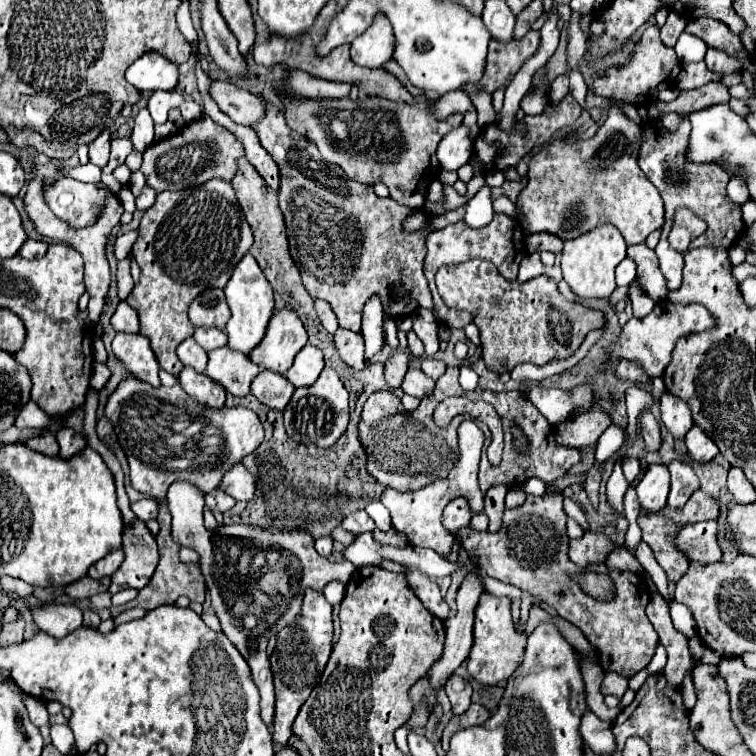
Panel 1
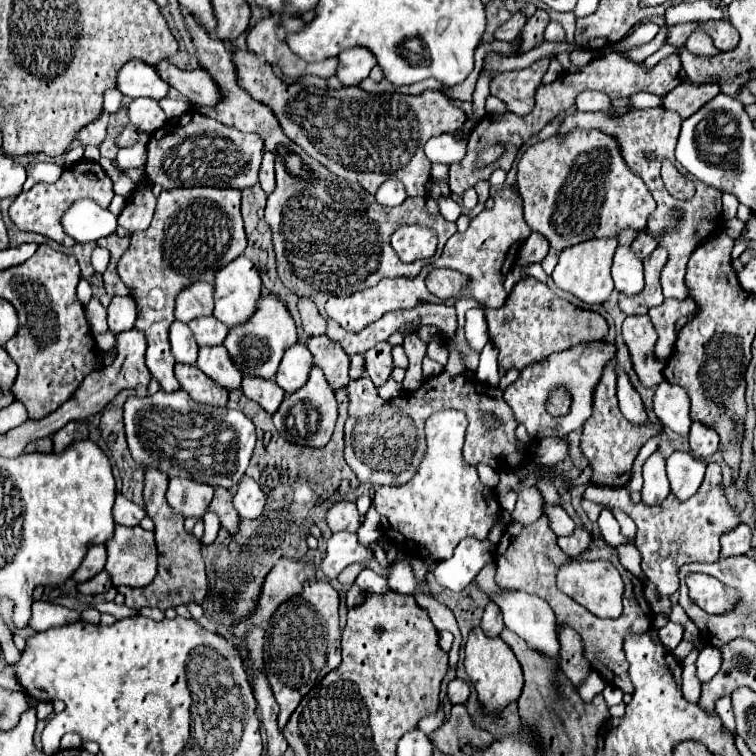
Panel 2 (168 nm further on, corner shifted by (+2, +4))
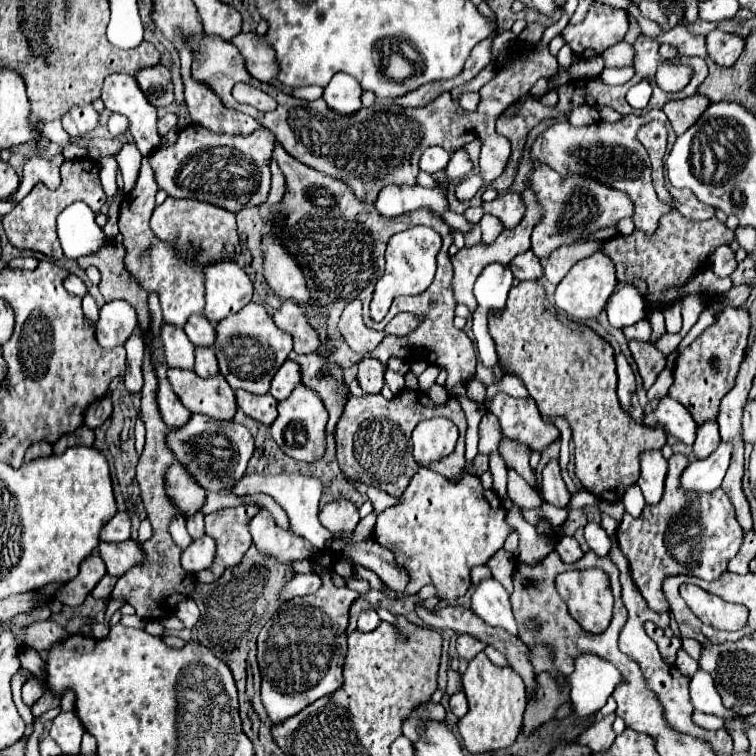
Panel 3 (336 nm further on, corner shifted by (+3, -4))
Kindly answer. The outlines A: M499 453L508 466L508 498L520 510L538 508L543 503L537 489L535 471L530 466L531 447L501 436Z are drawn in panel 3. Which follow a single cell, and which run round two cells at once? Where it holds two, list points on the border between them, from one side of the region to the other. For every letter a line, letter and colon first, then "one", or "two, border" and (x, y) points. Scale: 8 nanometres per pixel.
A: two, border (508, 468), (513, 468), (531, 486), (536, 488)

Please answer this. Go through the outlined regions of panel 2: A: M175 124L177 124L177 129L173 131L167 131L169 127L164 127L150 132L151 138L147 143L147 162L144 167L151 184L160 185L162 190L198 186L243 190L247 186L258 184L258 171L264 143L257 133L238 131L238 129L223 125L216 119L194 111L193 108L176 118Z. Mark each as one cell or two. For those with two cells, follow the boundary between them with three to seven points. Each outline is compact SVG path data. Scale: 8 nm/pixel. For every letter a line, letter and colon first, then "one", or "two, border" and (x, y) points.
A: one

